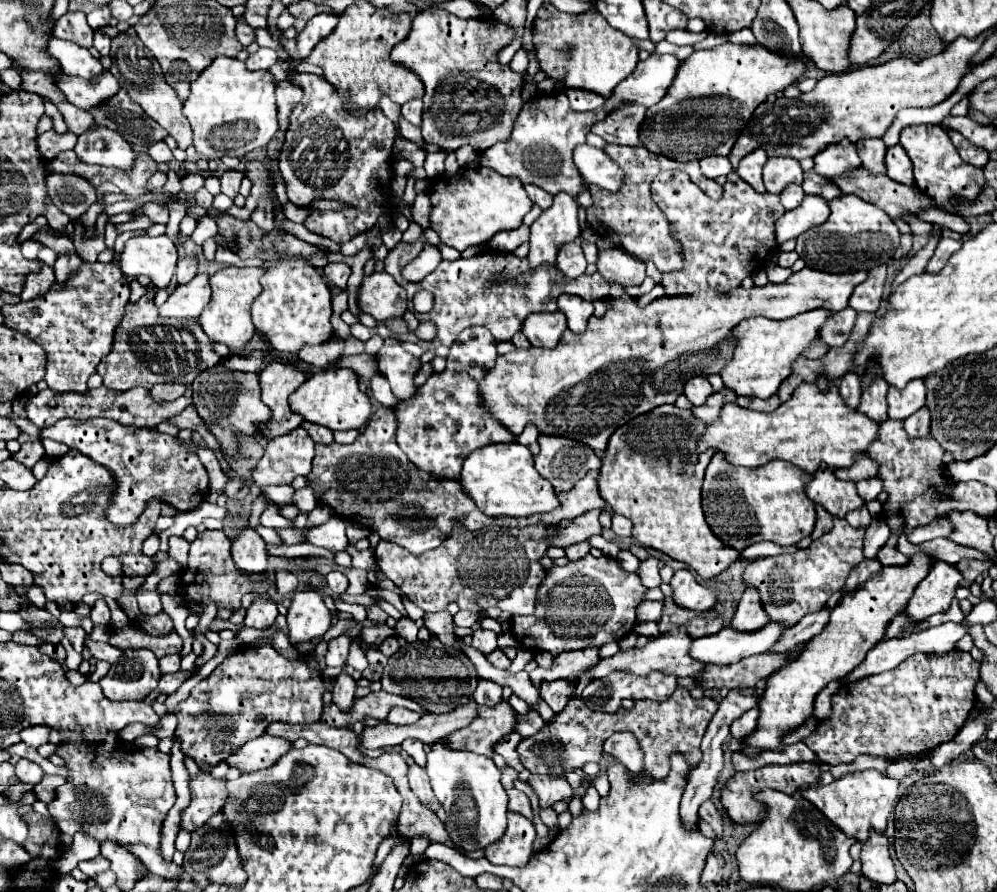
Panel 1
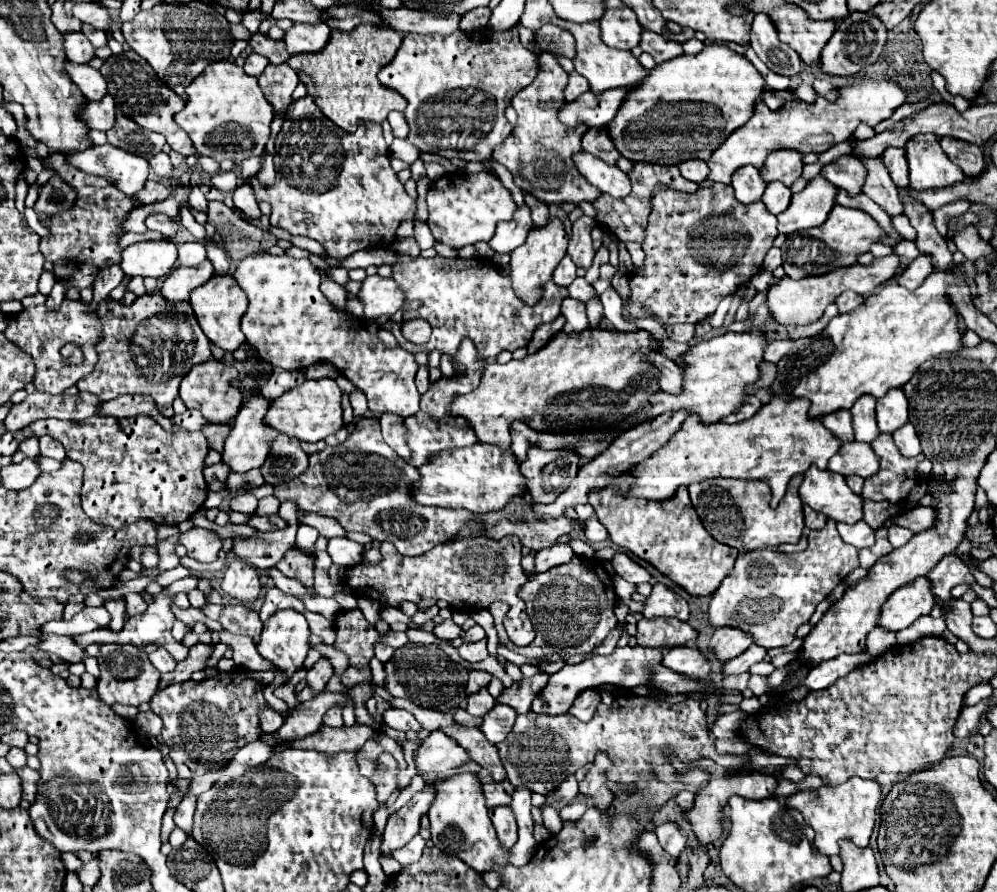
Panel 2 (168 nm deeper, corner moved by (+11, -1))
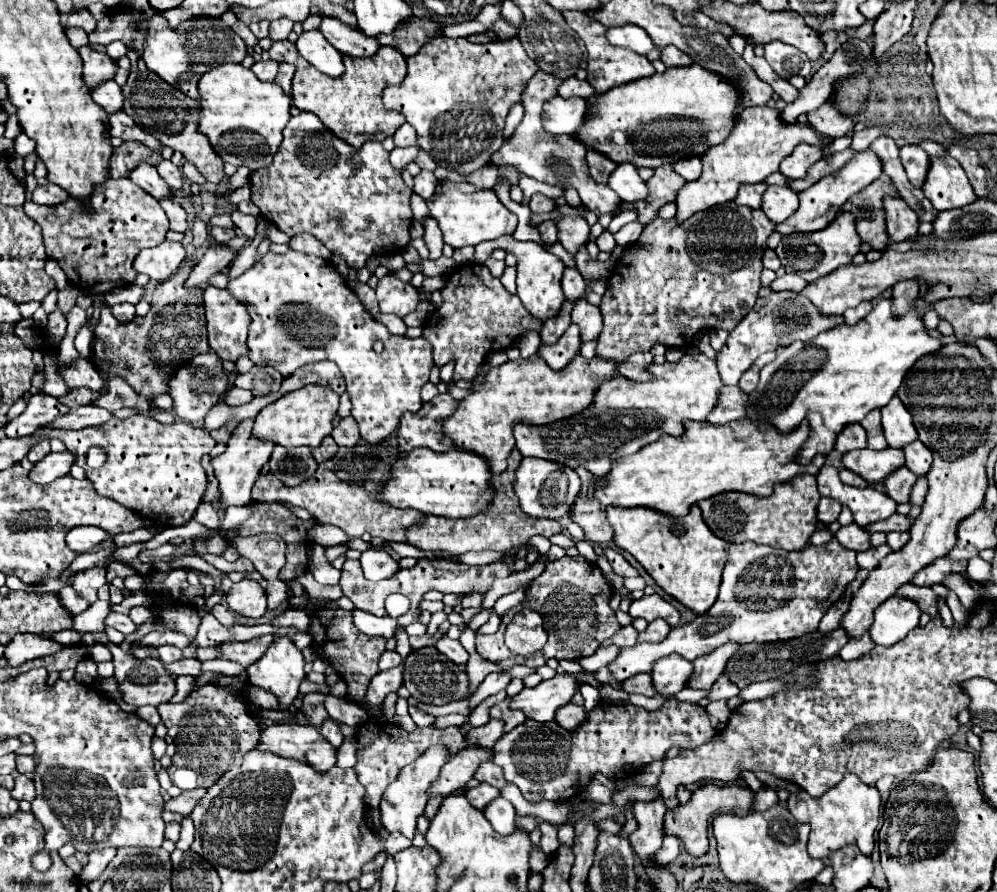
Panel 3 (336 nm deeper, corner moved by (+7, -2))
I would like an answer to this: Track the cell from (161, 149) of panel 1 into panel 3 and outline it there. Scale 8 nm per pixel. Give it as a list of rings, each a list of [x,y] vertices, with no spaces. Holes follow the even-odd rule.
[[[162,160],[158,166],[158,174],[166,180],[166,184],[172,188],[172,190],[178,190],[182,186],[182,172],[178,166],[174,166],[170,160]]]

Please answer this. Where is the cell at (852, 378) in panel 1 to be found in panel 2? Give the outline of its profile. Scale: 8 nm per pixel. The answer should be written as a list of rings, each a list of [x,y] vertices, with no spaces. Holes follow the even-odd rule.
[[[850,411],[830,413],[830,415],[826,415],[822,419],[822,425],[828,431],[834,431],[834,435],[838,435],[840,443],[854,441],[854,427],[852,427],[852,415],[850,415]]]

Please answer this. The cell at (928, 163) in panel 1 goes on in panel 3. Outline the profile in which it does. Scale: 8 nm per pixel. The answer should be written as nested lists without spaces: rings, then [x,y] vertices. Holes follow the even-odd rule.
[[[950,154],[942,158],[930,158],[930,168],[922,192],[936,210],[962,208],[976,200],[976,194],[962,166]]]

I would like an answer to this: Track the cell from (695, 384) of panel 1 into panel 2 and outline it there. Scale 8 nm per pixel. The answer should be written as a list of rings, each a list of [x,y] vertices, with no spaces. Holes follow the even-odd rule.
[[[652,353],[648,355],[648,359],[652,363],[656,363],[660,367],[660,389],[666,393],[678,393],[682,391],[682,371],[668,359],[662,359],[660,353]]]

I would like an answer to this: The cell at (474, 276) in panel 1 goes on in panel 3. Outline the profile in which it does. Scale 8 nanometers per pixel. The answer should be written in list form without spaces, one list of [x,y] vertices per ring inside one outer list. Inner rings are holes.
[[[460,264],[456,266],[454,272],[444,276],[444,288],[440,290],[442,294],[442,306],[440,312],[436,308],[436,312],[432,314],[430,322],[422,328],[422,338],[429,342],[433,347],[434,363],[440,368],[450,360],[454,360],[453,381],[457,380],[472,380],[478,372],[478,360],[476,358],[488,358],[488,354],[500,350],[506,350],[508,346],[514,344],[514,340],[528,332],[528,330],[542,330],[542,322],[534,320],[534,316],[530,316],[530,312],[526,312],[526,308],[522,306],[522,302],[518,300],[518,296],[510,294],[498,278],[494,278],[490,274],[490,270],[484,264]]]

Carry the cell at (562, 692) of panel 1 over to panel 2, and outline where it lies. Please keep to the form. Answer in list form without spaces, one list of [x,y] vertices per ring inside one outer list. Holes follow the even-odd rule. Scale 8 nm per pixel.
[[[618,647],[610,655],[592,655],[582,663],[576,665],[564,665],[560,671],[550,675],[546,687],[536,695],[532,703],[532,711],[538,715],[560,715],[570,709],[574,699],[586,691],[596,689],[604,685],[622,685],[626,689],[634,689],[638,685],[644,685],[650,679],[648,665],[656,665],[662,661],[660,649],[648,649],[648,647]]]

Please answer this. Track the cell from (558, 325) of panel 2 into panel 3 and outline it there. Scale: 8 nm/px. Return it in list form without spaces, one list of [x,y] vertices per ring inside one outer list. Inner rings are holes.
[[[570,324],[570,328],[558,338],[556,344],[540,344],[538,356],[542,356],[550,368],[558,370],[564,368],[578,350],[580,350],[580,332],[576,324]]]

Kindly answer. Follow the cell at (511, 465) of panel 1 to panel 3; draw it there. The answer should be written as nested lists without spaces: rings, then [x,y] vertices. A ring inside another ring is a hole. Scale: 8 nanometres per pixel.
[[[416,448],[412,452],[400,454],[398,462],[394,464],[394,474],[388,480],[384,492],[378,496],[378,500],[394,504],[396,508],[414,508],[424,514],[468,518],[490,508],[496,494],[490,482],[490,462],[474,452],[434,452],[430,448]]]

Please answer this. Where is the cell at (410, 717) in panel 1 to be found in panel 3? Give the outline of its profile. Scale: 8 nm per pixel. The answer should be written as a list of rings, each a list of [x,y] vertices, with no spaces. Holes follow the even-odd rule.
[[[414,704],[410,706],[410,716],[412,716],[412,720],[418,724],[418,728],[428,728],[428,726],[432,726],[432,722],[434,722],[434,716],[418,710]]]

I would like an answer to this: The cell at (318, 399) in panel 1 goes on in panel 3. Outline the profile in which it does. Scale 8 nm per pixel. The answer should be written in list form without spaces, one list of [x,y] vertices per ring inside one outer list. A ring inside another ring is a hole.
[[[312,384],[288,392],[258,412],[254,422],[254,436],[262,440],[272,440],[274,444],[280,444],[284,448],[294,446],[316,448],[332,432],[334,418],[338,414],[338,404],[340,404],[338,394],[322,384]]]

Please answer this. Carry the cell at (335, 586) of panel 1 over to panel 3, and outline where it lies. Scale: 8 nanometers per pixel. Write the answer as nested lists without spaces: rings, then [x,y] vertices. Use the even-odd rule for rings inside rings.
[[[354,608],[354,624],[360,632],[368,634],[368,636],[382,636],[382,638],[394,638],[394,630],[398,628],[396,618],[378,618],[370,612],[364,612],[360,608]]]

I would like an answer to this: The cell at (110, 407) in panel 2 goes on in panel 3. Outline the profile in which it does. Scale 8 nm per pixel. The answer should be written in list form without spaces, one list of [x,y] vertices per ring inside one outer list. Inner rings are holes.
[[[80,406],[80,408],[76,408],[74,412],[70,412],[70,416],[62,416],[62,420],[56,420],[54,424],[50,424],[50,426],[54,426],[54,428],[84,428],[84,426],[100,426],[100,424],[104,424],[104,422],[108,422],[110,418],[114,418],[114,414],[112,412],[108,412],[106,408],[100,408],[100,406]]]

